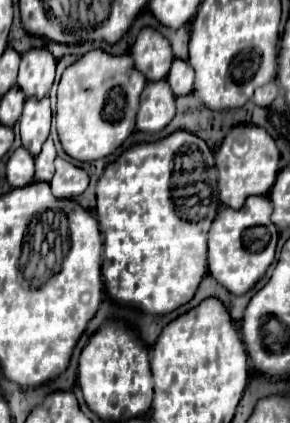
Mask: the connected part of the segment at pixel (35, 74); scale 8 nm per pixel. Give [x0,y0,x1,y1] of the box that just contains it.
[18,48,56,98]

